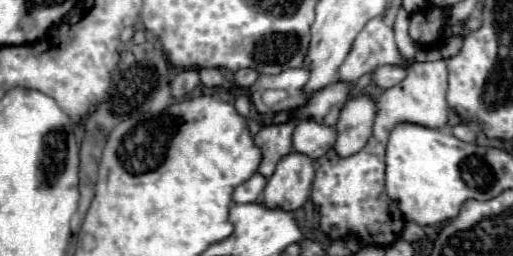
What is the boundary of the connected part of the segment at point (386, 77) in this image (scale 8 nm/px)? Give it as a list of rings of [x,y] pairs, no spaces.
[[[383,65],[383,67],[373,69],[371,75],[373,75],[373,85],[377,85],[381,89],[389,89],[405,77],[405,69],[403,67],[393,67],[393,65]]]

